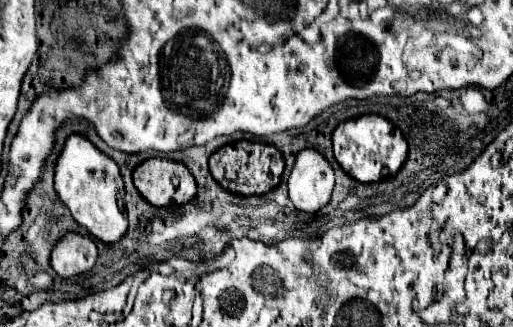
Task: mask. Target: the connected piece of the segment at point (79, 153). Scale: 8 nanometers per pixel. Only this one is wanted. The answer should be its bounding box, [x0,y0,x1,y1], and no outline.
[54,134,128,244]

